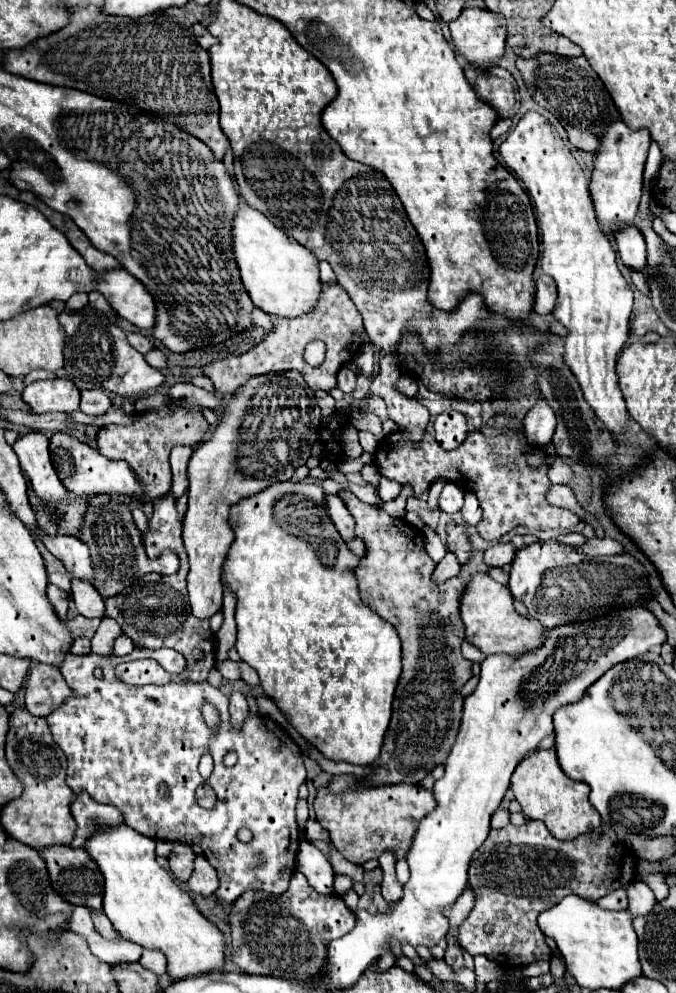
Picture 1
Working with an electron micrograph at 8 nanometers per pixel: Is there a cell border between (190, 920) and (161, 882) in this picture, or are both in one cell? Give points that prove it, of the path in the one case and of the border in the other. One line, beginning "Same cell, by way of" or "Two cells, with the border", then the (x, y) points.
Same cell, by way of (176, 902)

